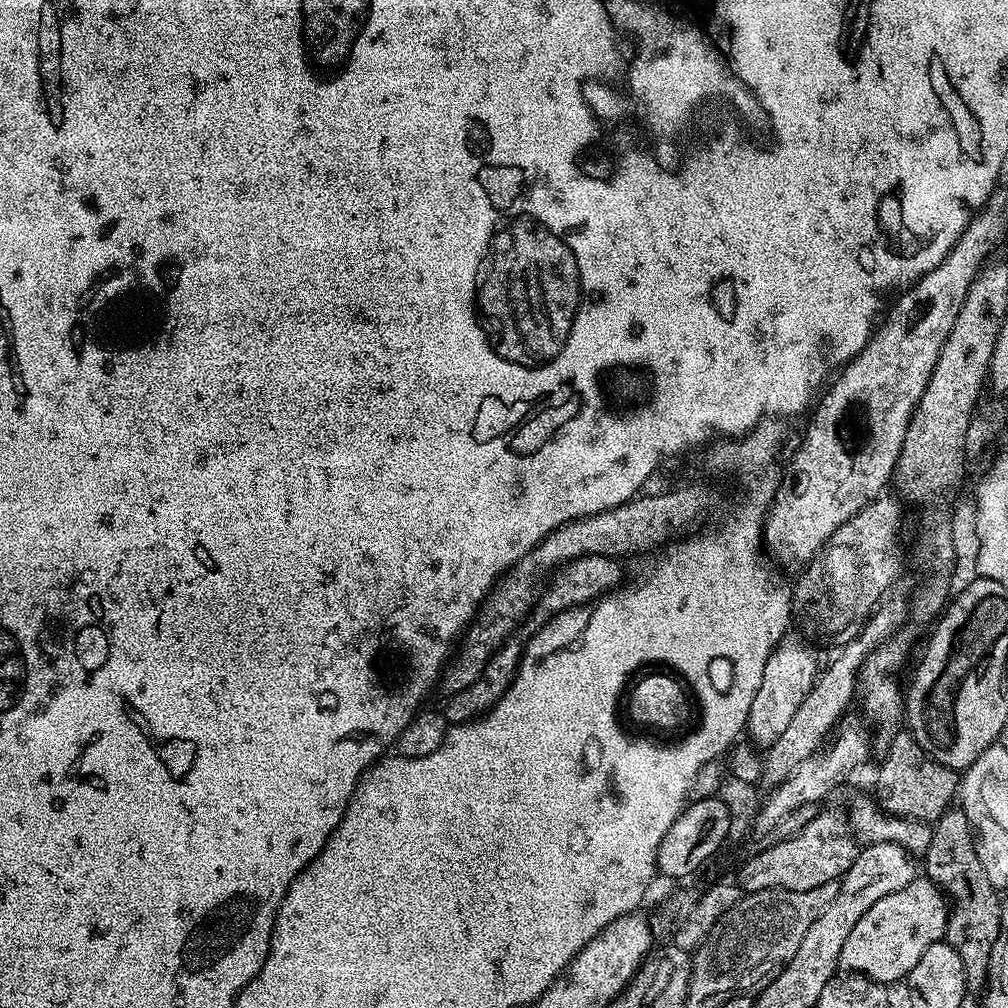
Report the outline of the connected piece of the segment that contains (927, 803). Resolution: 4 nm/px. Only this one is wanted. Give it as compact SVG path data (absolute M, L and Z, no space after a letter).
M903 730L888 746L888 753L884 756L884 761L880 764L880 773L876 776L876 792L874 799L889 816L904 816L908 820L922 820L925 822L935 822L939 820L942 813L949 811L953 807L958 796L958 776L951 768L947 768L942 762L938 762L912 736L911 731Z

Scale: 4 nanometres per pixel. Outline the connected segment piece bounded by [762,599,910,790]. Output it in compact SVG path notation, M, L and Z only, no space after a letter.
M891 600L881 603L864 623L860 633L853 640L847 641L843 645L845 648L829 664L826 664L823 671L817 675L816 685L812 687L810 694L806 694L806 702L798 706L790 726L786 726L786 731L778 737L778 742L774 742L767 748L762 758L764 761L762 784L765 784L765 789L771 790L782 782L786 782L786 778L794 774L796 767L802 762L813 759L816 753L821 751L825 741L829 739L828 731L832 727L835 729L841 723L839 720L843 718L844 711L852 704L852 695L855 692L857 695L860 670L866 658L878 645L884 644L901 631L903 624L900 623L909 615L910 608L907 603L904 605L900 600Z

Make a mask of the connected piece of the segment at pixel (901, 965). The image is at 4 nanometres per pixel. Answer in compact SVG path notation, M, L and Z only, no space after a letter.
M912 880L910 886L902 886L902 890L894 890L894 894L886 894L886 898L874 902L874 906L858 918L842 946L839 967L845 973L868 976L885 986L892 986L895 980L903 981L914 966L918 966L918 958L922 958L930 946L945 939L949 911L945 893L933 880Z

